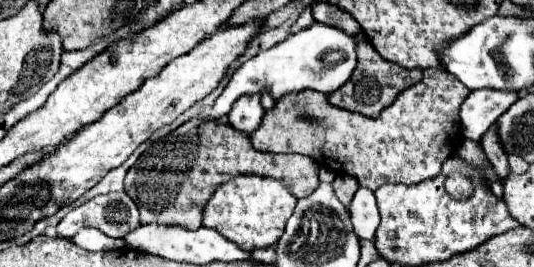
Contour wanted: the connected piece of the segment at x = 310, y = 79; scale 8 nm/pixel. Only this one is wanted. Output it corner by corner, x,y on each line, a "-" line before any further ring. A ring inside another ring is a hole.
313,23
311,27
301,29
295,35
289,35
285,41
277,43
275,47
261,51
253,59
245,61
231,75
227,87
215,101
209,119
225,117
231,111
233,103
241,95
269,91
273,95
273,99
279,99
287,93
295,93
295,91
303,91
303,89
313,89
313,91
321,91
321,93
329,95
335,89
339,89
351,77
353,69
357,67
355,47
357,47
355,37
349,37
345,31
341,31
333,25

